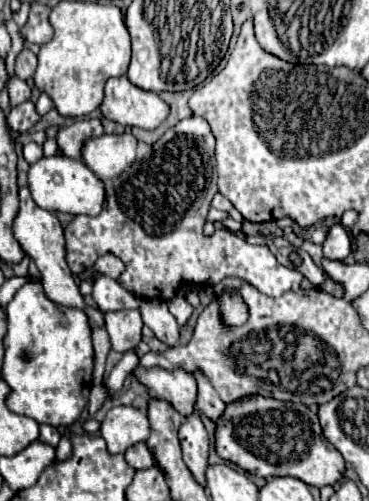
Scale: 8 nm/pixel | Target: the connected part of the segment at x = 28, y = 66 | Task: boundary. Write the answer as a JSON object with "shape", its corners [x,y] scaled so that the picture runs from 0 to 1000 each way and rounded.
{"shape":[[[65,96],[43,116],[43,152],[54,160],[81,160],[92,152],[92,144],[98,144],[98,124],[103,124],[98,108],[87,100]]]}

